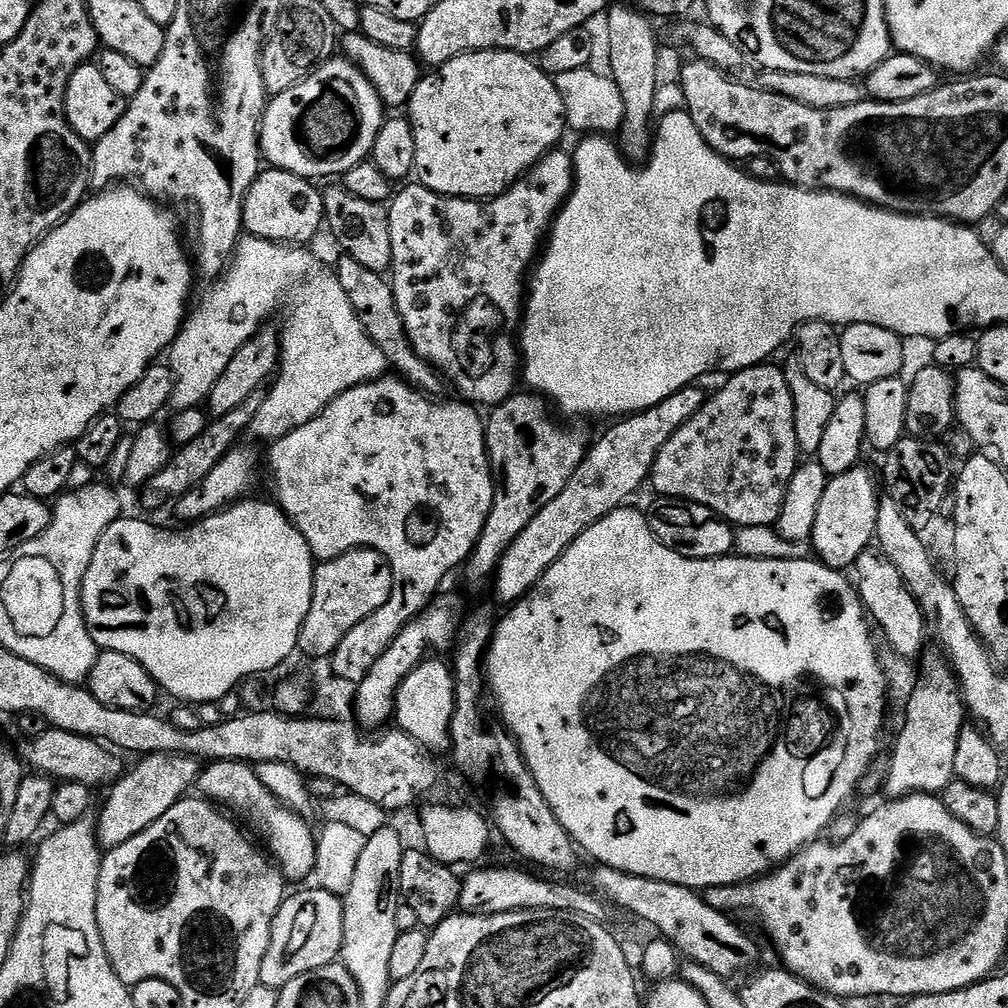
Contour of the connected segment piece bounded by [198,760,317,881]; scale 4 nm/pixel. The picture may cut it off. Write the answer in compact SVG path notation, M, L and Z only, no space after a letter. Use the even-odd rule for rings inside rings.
M225 760L209 763L201 771L198 792L203 799L217 806L223 806L229 813L235 814L249 829L252 827L268 843L267 851L271 859L289 881L307 881L311 877L316 857L317 835L310 832L309 823L303 816L280 804L278 798L267 790L259 781L255 767Z

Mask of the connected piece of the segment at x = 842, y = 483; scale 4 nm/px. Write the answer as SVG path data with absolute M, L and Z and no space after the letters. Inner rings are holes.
M864 466L851 468L841 476L829 479L822 494L822 502L818 502L818 518L814 518L810 541L811 551L821 564L837 570L848 570L863 552L869 551L876 535L875 520L879 510L877 503L878 495L876 496L872 476Z

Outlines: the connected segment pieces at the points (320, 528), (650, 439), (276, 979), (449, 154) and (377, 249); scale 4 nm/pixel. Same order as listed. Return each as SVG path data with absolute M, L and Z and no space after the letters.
M385 374L379 380L371 380L346 390L341 396L334 398L334 402L327 404L314 419L306 422L306 426L298 426L298 430L275 441L269 447L272 449L269 450L268 456L266 452L266 464L267 467L268 464L272 467L272 480L276 483L275 503L279 504L281 510L287 514L289 522L300 531L302 538L306 538L312 555L317 561L333 560L334 557L346 554L354 548L374 548L378 554L382 554L386 558L392 571L392 593L388 599L389 604L378 606L378 610L374 610L374 614L370 614L370 618L358 622L358 626L354 626L354 630L350 630L350 634L346 634L342 638L342 642L338 642L338 648L334 650L331 657L334 674L356 684L360 684L362 678L366 678L366 674L370 674L374 662L378 662L378 658L382 658L382 654L386 654L390 642L394 642L394 638L398 638L400 631L432 603L434 597L439 593L436 591L439 590L440 583L451 574L452 568L459 569L472 555L476 549L476 540L482 534L482 530L486 526L486 518L494 506L496 482L492 474L492 463L488 460L488 447L484 437L485 417L483 415L480 417L476 413L479 411L467 402L440 403L444 402L433 402L425 393L413 388L407 380L401 380L392 374Z
M688 384L678 394L670 394L666 402L645 412L634 412L615 421L613 428L608 428L585 451L584 460L574 470L570 482L554 502L542 506L534 518L530 518L530 526L510 542L504 557L498 562L494 573L496 580L496 596L511 606L527 596L529 590L558 562L558 558L573 544L590 526L594 526L602 518L606 518L614 510L625 507L628 500L640 487L649 483L652 467L666 442L678 431L698 410L706 399L706 392L696 384Z
M308 886L305 892L296 892L293 896L291 893L272 923L270 946L266 958L262 958L260 983L279 990L286 982L298 978L298 974L310 974L310 970L337 963L343 941L344 902L341 897L315 886Z
M467 52L450 62L439 65L435 70L421 79L420 84L414 90L412 99L406 105L407 119L412 122L414 130L414 176L423 188L429 188L437 192L439 196L449 198L463 198L465 200L487 200L494 196L502 195L512 184L515 184L529 168L541 160L547 152L553 151L556 144L566 133L566 121L564 119L564 103L562 94L558 94L556 81L544 71L535 59L519 52Z
M343 186L324 188L324 219L326 228L336 235L340 243L340 252L352 256L354 262L366 266L366 270L384 274L392 266L392 247L390 246L390 218L384 204L366 202L366 198L358 198L350 194Z

